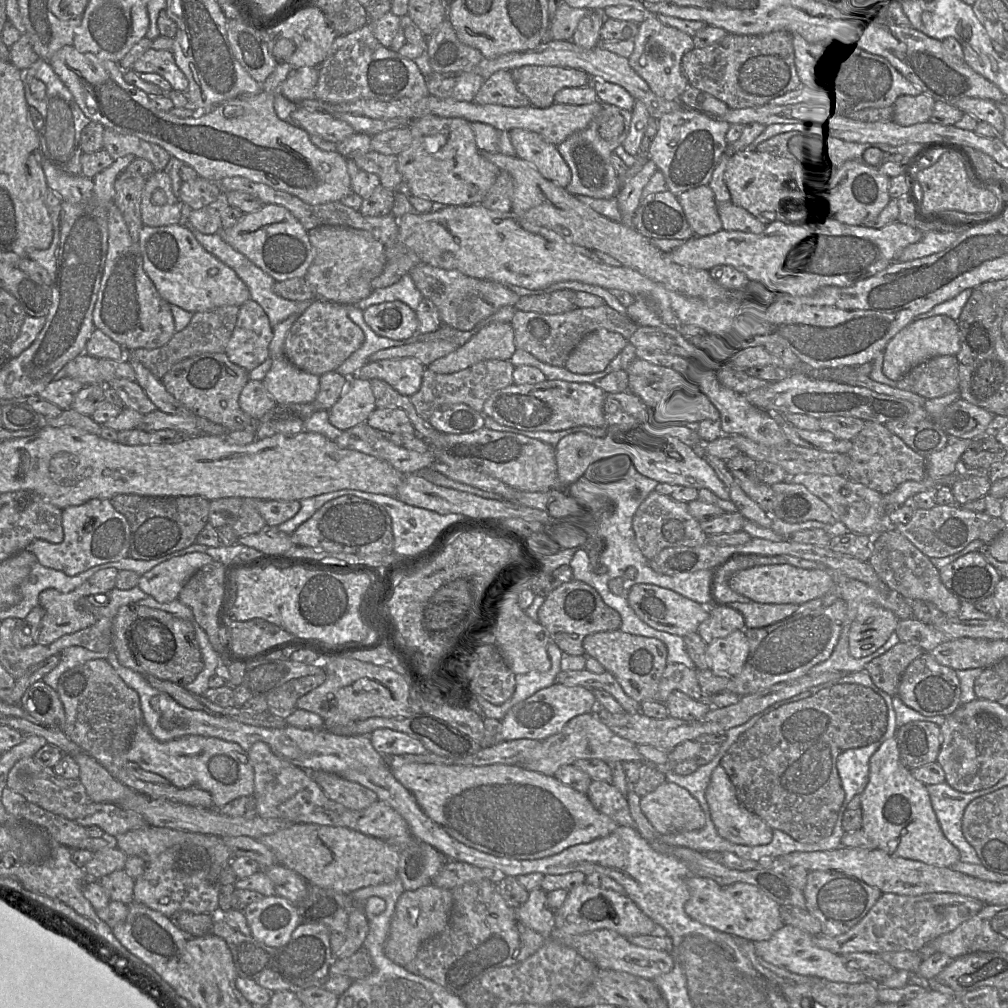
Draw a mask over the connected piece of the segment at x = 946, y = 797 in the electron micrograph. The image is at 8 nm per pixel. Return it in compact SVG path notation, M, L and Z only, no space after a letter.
M947 783L926 786L933 810L945 837L959 850L960 861L980 865L975 849L965 839L962 819L966 807L974 799L994 791L994 785L971 793L962 793Z

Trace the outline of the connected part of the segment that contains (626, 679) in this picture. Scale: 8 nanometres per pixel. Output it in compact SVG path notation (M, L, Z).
M621 630L596 632L583 640L585 656L596 659L611 673L624 692L641 704L645 700L658 701L658 685L667 665L667 647L656 638L638 636Z

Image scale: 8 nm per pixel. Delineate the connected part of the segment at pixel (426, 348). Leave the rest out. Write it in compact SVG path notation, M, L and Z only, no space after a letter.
M434 340L414 342L408 345L387 348L375 352L369 361L376 362L385 359L415 358L425 367L435 360L444 357L458 349L460 346L448 340Z

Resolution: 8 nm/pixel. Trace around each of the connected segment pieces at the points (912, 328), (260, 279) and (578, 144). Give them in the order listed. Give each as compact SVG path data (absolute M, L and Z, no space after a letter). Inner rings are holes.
M947 315L913 320L900 330L884 350L882 371L886 377L898 381L913 367L936 356L956 355L960 349L959 326L957 321Z
M181 219L179 224L191 230L195 238L206 251L217 257L220 261L232 268L237 273L239 278L247 285L250 292L250 299L258 303L268 316L272 328L291 315L301 315L310 305L311 301L291 301L278 296L273 291L273 286L276 280L251 262L245 255L238 252L231 245L226 243L219 233L203 234L196 230L188 220Z
M595 118L583 130L570 135L565 141L557 145L557 149L571 170L571 181L566 187L573 195L583 195L595 199L614 198L621 189L620 177L617 175L610 161L615 149L625 141L629 128L615 139L605 140L598 132L599 125Z

